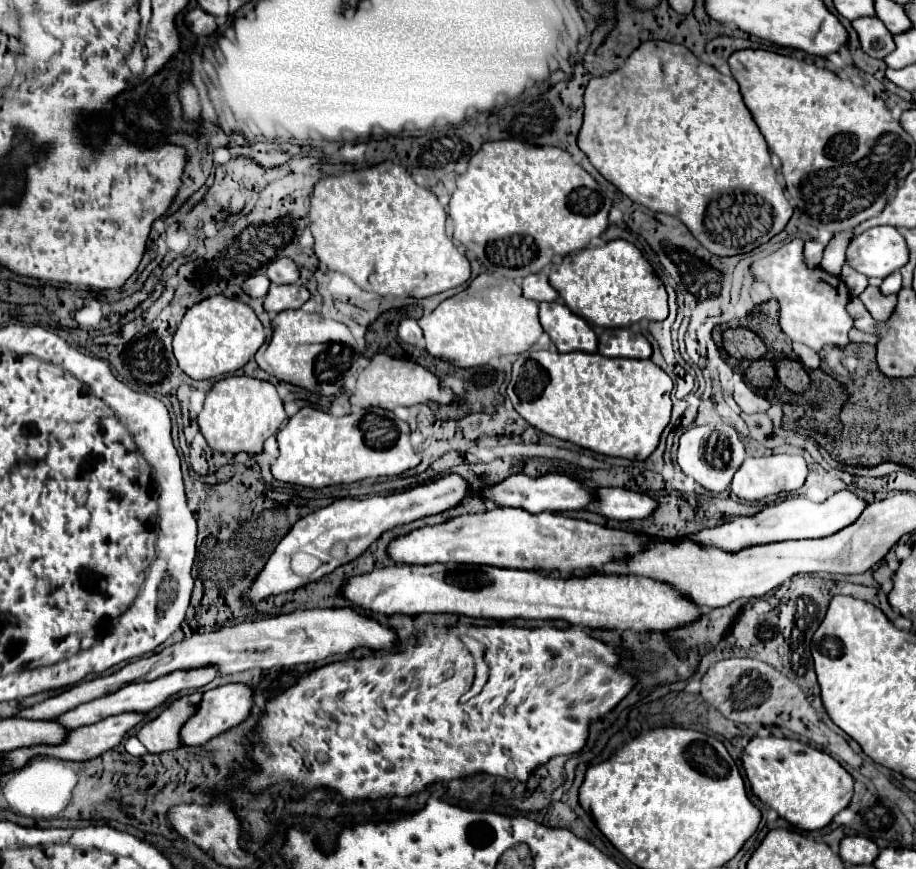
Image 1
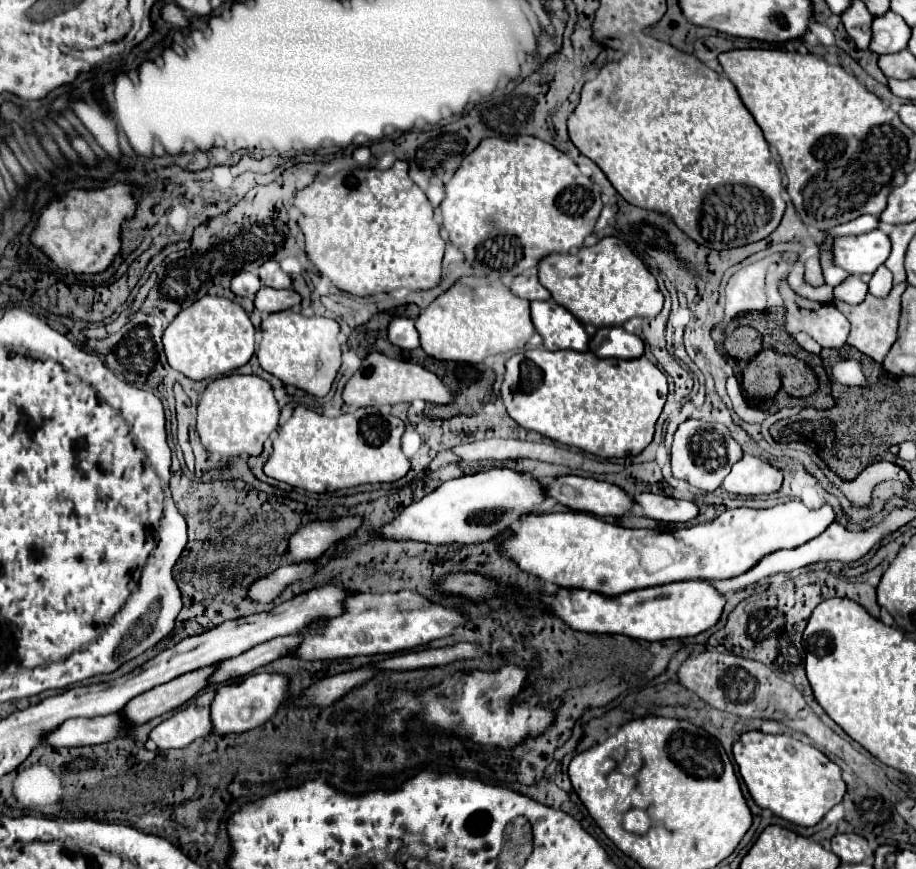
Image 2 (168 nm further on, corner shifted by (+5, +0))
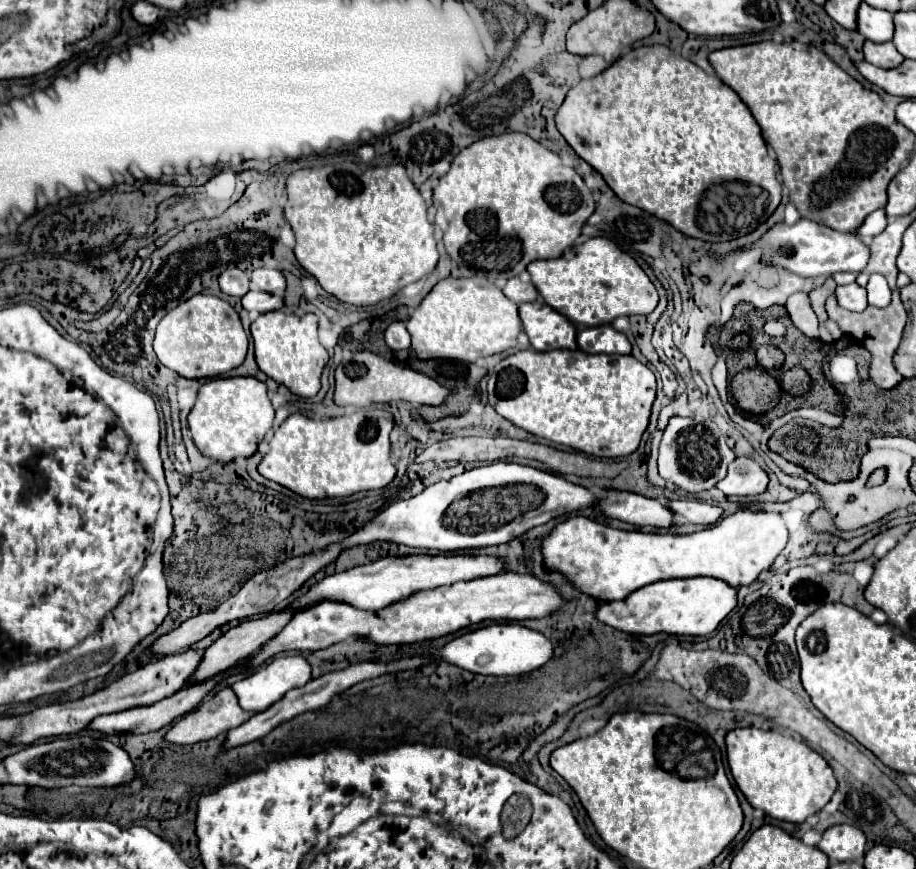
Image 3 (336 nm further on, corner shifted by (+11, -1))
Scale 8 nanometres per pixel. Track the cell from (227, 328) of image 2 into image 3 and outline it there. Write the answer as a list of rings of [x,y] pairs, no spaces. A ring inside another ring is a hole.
[[[195,294],[165,314],[153,340],[159,362],[183,378],[213,378],[241,366],[247,356],[247,344],[247,334],[233,306],[205,294]]]

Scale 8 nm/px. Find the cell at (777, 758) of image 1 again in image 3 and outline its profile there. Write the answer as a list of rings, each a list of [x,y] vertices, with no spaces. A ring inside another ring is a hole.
[[[749,726],[727,732],[725,744],[727,762],[737,788],[753,808],[763,810],[771,818],[799,824],[807,816],[817,814],[837,790],[831,766],[805,742]]]

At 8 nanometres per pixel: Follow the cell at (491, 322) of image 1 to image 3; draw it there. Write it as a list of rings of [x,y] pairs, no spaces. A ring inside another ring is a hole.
[[[443,278],[407,320],[407,330],[411,334],[411,348],[421,360],[451,358],[475,362],[479,356],[491,356],[515,348],[521,320],[517,304],[495,284],[483,284],[475,278]]]

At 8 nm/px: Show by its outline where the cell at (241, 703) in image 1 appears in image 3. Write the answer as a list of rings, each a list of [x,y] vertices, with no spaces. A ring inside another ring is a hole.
[[[281,656],[271,660],[267,666],[261,666],[259,670],[251,672],[247,678],[233,684],[233,690],[239,698],[239,704],[243,710],[263,712],[277,700],[281,700],[289,690],[299,688],[311,680],[311,664],[303,656]]]

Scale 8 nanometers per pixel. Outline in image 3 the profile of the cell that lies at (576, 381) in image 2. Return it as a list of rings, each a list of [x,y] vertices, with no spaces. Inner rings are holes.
[[[519,350],[503,358],[487,382],[489,404],[499,416],[507,418],[529,434],[601,458],[629,456],[637,450],[641,434],[649,424],[655,388],[655,374],[637,358],[621,354],[585,354],[581,350]]]

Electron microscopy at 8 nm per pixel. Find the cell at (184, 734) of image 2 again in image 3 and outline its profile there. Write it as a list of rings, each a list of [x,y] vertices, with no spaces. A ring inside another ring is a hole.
[[[223,688],[213,698],[201,702],[199,708],[181,716],[167,732],[165,740],[173,744],[193,744],[201,740],[211,740],[217,734],[237,728],[251,716],[255,716],[255,712],[243,712],[243,708],[239,708],[235,692],[231,692],[231,688]]]

